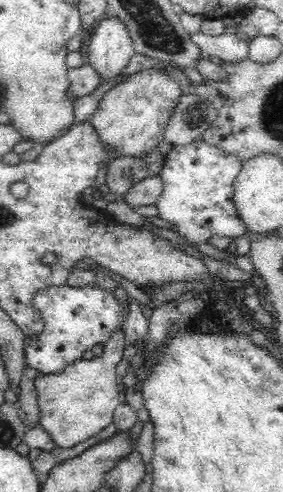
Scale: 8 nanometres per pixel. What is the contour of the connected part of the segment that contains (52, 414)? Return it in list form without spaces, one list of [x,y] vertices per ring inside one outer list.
[[[118,329],[105,344],[100,357],[75,360],[64,372],[39,374],[36,377],[35,387],[41,410],[39,424],[54,440],[56,447],[72,448],[96,436],[113,422],[114,411],[121,403],[120,393],[116,389],[116,368],[122,360],[125,346],[127,342],[124,340],[124,332]]]

